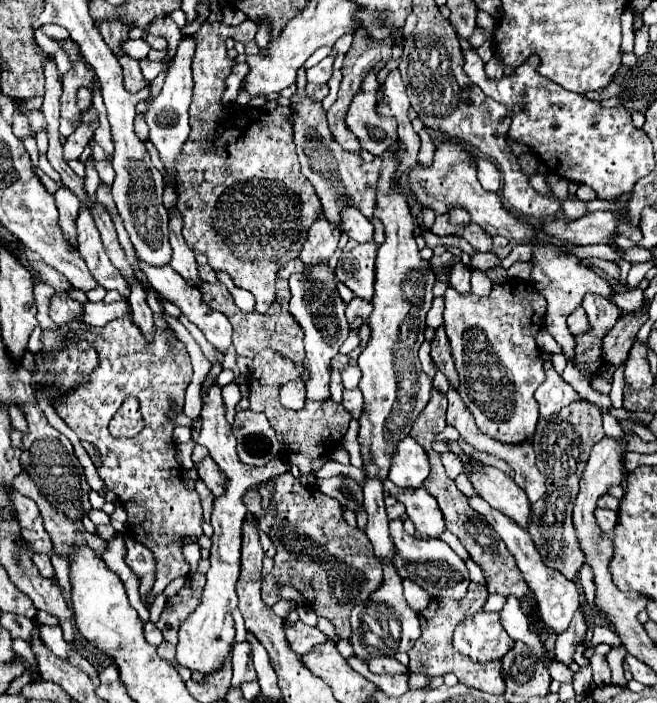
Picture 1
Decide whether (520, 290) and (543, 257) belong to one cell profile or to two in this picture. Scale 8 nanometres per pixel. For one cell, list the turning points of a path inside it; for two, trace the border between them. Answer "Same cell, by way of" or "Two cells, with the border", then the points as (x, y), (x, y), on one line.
Two cells, with the border (530, 281), (533, 283), (533, 288), (537, 289), (537, 292), (544, 294), (545, 302), (547, 304), (547, 311), (544, 315), (543, 327)

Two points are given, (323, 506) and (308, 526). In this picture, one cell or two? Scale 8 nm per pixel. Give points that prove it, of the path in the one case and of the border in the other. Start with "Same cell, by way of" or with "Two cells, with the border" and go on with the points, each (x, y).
Same cell, by way of (315, 517)

